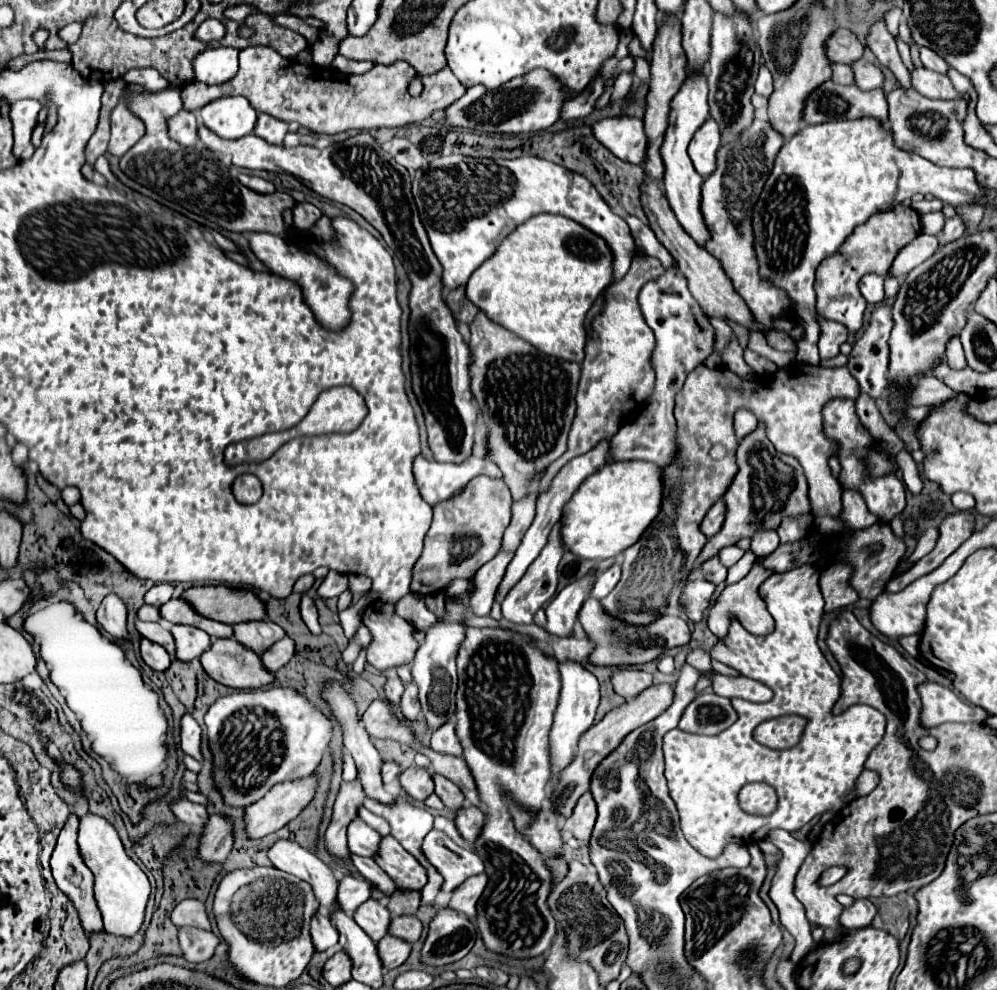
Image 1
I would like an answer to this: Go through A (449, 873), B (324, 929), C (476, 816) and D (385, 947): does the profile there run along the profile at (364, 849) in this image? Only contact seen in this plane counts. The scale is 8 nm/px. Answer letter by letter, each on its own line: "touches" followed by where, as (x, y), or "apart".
A: apart
B: apart
C: apart
D: apart

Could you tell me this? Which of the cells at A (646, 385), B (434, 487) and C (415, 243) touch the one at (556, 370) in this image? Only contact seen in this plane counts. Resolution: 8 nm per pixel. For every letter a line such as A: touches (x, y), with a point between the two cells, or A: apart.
A: touches (572, 419)
B: touches (484, 447)
C: touches (469, 379)

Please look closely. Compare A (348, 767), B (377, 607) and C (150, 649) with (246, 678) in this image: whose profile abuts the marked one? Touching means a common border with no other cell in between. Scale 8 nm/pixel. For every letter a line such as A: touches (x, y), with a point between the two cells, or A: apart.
A: apart
B: apart
C: apart

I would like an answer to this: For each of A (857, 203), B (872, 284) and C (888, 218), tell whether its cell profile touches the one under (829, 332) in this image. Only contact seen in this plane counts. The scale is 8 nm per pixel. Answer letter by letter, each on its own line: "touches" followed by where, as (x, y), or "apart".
A: touches (819, 338)
B: apart
C: touches (836, 321)

